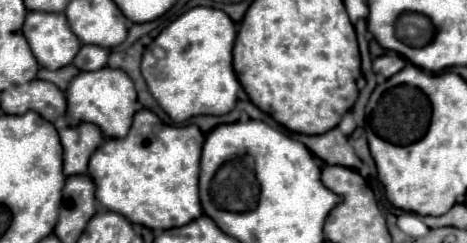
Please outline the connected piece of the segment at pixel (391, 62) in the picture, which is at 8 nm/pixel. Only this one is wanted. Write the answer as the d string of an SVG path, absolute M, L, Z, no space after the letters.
M390 53L390 55L382 55L378 59L374 59L374 71L380 73L382 77L390 77L394 73L398 73L402 67L406 65L406 59L398 53Z

